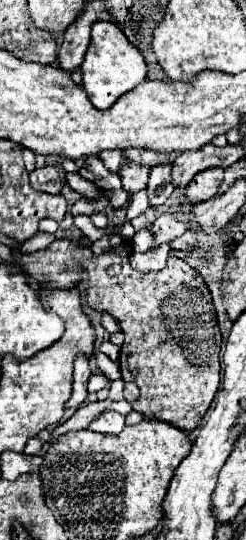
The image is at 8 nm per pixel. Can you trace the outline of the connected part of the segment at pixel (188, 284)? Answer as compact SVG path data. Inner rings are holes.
M54 240L46 250L32 254L20 254L16 262L36 280L50 280L60 288L74 288L80 282L86 282L88 306L100 312L114 316L126 336L120 352L120 370L124 382L136 382L140 388L140 398L132 402L132 408L144 414L146 420L162 420L184 432L192 432L200 426L206 410L210 408L218 382L220 382L220 328L208 286L200 280L200 274L190 268L180 258L168 258L168 264L162 272L142 274L130 268L130 246L122 244L96 256L92 250L72 244L70 240ZM120 264L120 276L110 276L108 268Z

